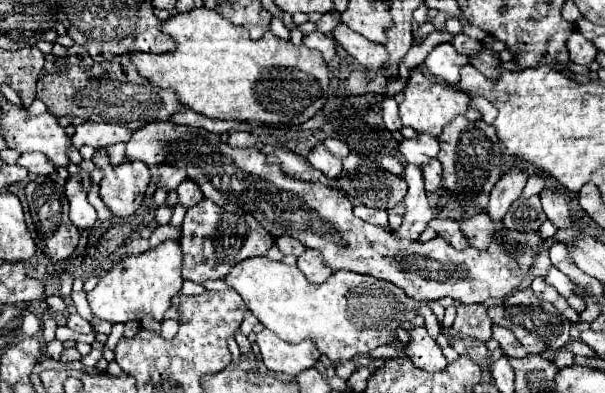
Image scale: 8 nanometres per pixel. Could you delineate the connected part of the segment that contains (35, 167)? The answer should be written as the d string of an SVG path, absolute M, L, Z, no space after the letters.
M24 153L18 159L18 165L26 167L32 175L38 175L38 177L50 177L56 171L50 159L40 153Z

